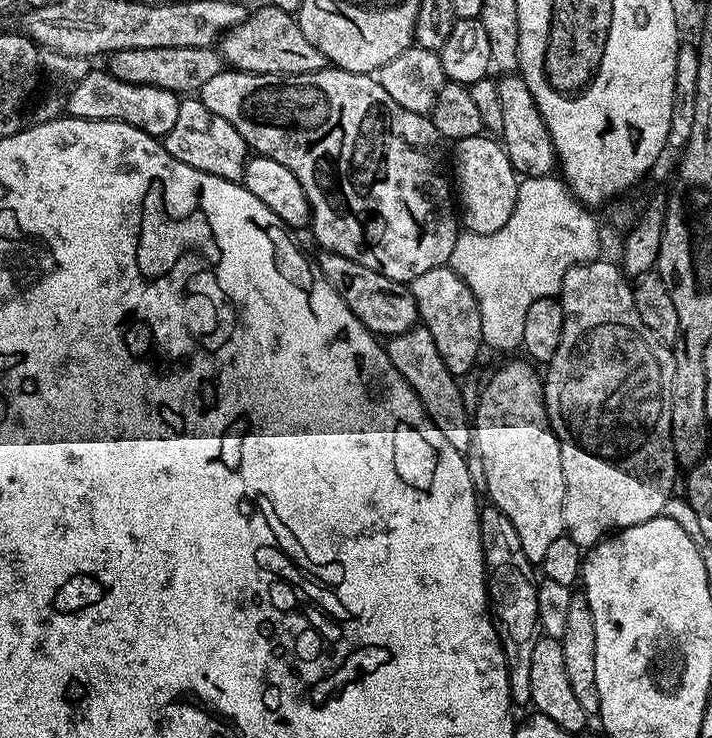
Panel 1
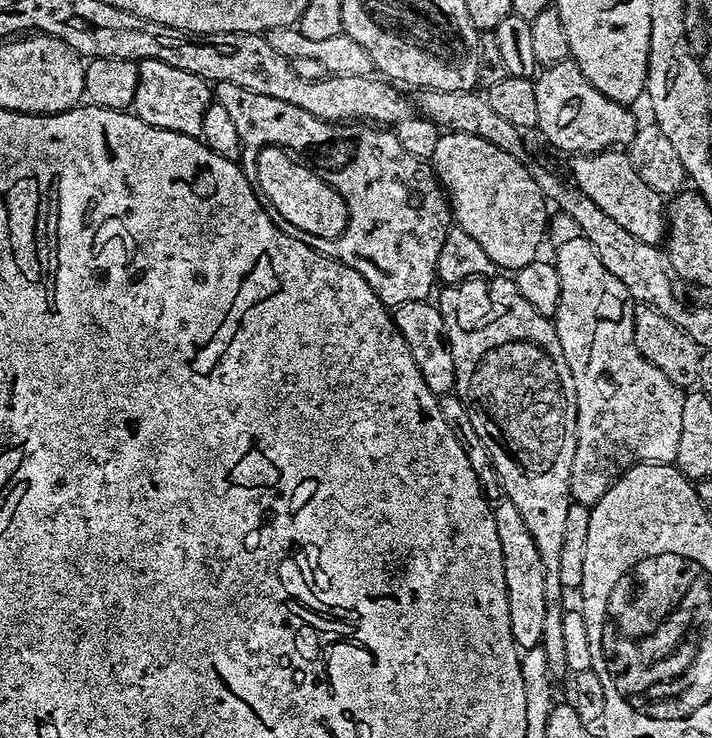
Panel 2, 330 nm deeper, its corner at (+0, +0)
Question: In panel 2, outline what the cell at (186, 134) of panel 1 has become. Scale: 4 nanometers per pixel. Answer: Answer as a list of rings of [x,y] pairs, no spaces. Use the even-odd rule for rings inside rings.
[[[141,60],[138,64],[138,86],[132,108],[134,115],[150,126],[170,130],[178,134],[199,137],[202,130],[202,114],[213,103],[214,92],[209,81],[198,78],[178,66],[170,66],[157,60]]]

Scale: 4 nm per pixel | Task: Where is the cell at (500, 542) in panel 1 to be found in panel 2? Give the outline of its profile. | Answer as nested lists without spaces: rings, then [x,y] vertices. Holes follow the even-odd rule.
[[[501,499],[501,504],[497,503],[492,513],[498,526],[498,542],[502,542],[506,598],[510,602],[510,634],[514,634],[517,649],[538,648],[542,638],[542,626],[546,623],[546,606],[542,594],[544,571],[540,565],[538,550],[534,546],[534,538],[530,538],[530,530],[526,530],[526,522],[522,522],[522,514],[518,514],[518,506],[514,506],[514,502]]]

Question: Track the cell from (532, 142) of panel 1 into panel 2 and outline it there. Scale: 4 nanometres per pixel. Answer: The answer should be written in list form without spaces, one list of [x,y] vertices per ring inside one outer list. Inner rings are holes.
[[[609,150],[606,152],[589,152],[571,157],[571,183],[580,189],[598,210],[610,214],[618,226],[623,226],[626,234],[642,238],[642,242],[659,245],[666,236],[666,200],[658,195],[646,182],[642,182],[638,170],[633,166],[627,151]]]

